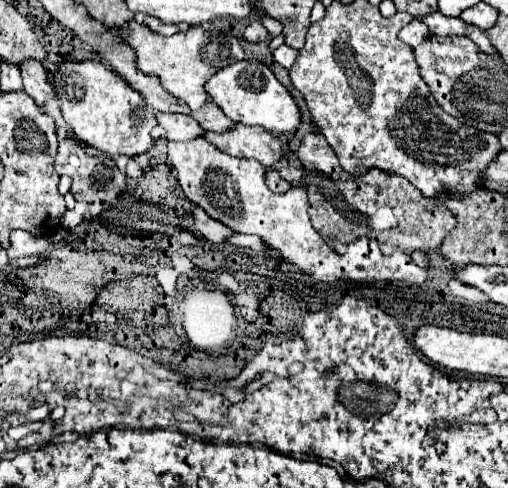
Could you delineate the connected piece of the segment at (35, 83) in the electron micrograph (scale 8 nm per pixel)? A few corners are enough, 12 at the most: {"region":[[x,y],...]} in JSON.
{"region":[[36,59],[20,63],[24,91],[38,107],[54,117],[56,125],[72,129],[64,123],[60,103]]}

